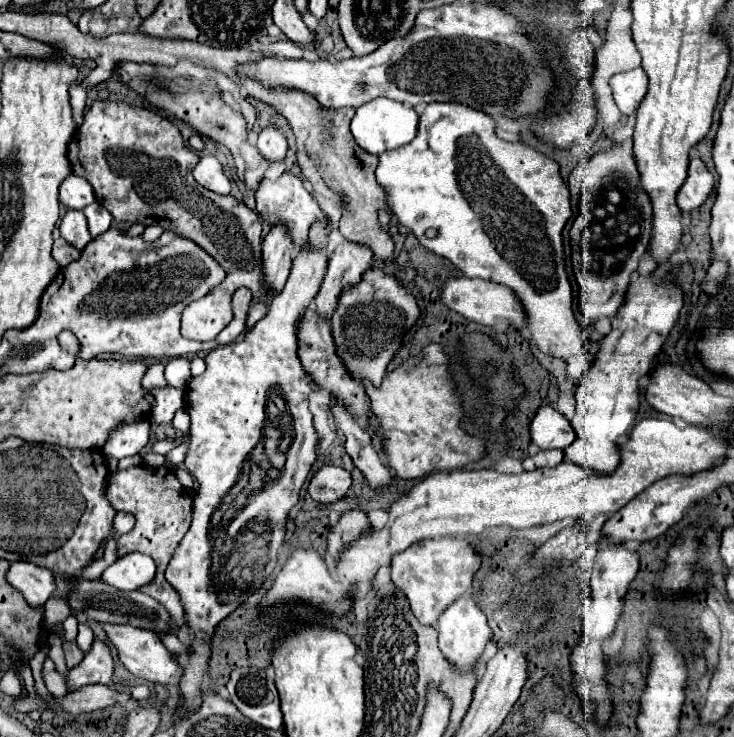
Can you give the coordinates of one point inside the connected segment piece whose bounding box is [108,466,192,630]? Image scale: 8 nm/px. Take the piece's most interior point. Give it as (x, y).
(162, 507)

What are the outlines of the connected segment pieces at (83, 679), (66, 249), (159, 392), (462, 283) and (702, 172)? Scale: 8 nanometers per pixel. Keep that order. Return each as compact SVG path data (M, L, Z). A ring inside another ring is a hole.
M94 640L92 650L84 656L84 660L78 666L68 668L64 684L68 692L80 690L86 684L108 684L112 680L112 672L114 672L114 660L110 648L100 640Z
M62 244L60 248L54 248L54 250L52 250L52 256L54 256L54 260L58 262L58 266L64 268L64 266L68 266L70 262L78 260L78 258L80 258L80 252L76 252L76 248L72 248L72 246L68 246L68 244Z
M166 386L166 388L152 388L150 390L154 404L152 404L152 420L156 424L172 422L176 410L184 406L184 390Z
M466 276L448 278L442 284L440 300L450 310L454 310L454 312L462 314L464 318L478 322L482 326L492 326L492 324L496 324L498 318L506 318L506 320L510 320L510 324L516 330L524 328L524 308L520 308L520 304L516 304L516 296L512 296L512 292L508 292L508 288L504 288L502 284L490 284L488 280L466 278Z
M692 158L688 168L688 178L678 192L678 206L684 212L692 212L694 208L706 202L712 190L714 190L714 176L708 172L702 160Z

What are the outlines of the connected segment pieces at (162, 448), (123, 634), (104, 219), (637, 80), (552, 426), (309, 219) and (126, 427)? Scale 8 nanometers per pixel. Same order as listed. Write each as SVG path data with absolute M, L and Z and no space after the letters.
M182 435L179 438L173 440L172 443L167 442L167 440L157 441L152 446L152 451L161 455L166 455L176 446L179 446L182 442L186 440L186 435Z
M102 624L108 640L116 646L118 650L118 658L120 662L134 674L134 676L140 676L152 684L160 682L160 684L166 684L166 688L170 690L170 698L166 702L166 706L170 710L178 708L180 704L180 694L178 694L178 682L180 682L180 664L172 660L170 652L164 648L164 644L160 644L160 638L156 632L150 632L150 630L144 630L144 628L132 628L130 624Z
M92 202L88 208L84 208L84 214L86 214L86 220L88 220L88 232L90 232L92 238L104 234L110 228L112 216L106 212L104 206Z
M634 68L628 72L618 72L610 78L610 86L614 92L614 102L622 114L634 114L640 100L648 90L648 78L642 68Z
M542 406L538 410L538 414L530 424L530 434L532 442L540 450L550 450L550 448L566 450L576 440L576 432L572 430L570 422L550 406Z
M284 172L278 180L262 180L258 192L256 192L256 210L260 218L268 224L280 224L286 226L288 236L292 238L294 246L298 250L308 246L308 230L314 222L324 222L326 214L318 206L318 202L312 198L312 194L304 188L302 180Z
M146 418L134 420L134 422L126 422L116 426L106 444L102 446L102 450L116 460L122 460L126 456L134 456L138 454L146 444L148 444L148 436L150 436L150 424Z

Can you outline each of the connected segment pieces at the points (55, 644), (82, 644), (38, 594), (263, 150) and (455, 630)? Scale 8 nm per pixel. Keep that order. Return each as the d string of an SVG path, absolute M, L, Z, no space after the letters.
M56 634L48 636L48 656L54 660L58 672L64 676L66 664L64 664L64 656L62 656L62 640Z
M79 623L76 642L84 655L90 650L93 640L94 633L92 629L87 624Z
M14 562L8 570L8 582L20 590L32 608L40 608L52 596L52 570L36 568L28 562Z
M268 126L260 132L256 148L262 154L262 158L266 158L268 162L282 162L286 148L288 148L286 136L280 130L276 130L274 126Z
M470 594L460 596L458 600L454 600L438 618L438 644L440 650L444 652L444 656L448 656L448 660L452 664L456 664L456 670L468 670L472 668L472 664L476 664L486 648L486 644L492 638L492 630L486 622L484 612L478 608L478 604L474 602L474 598Z

